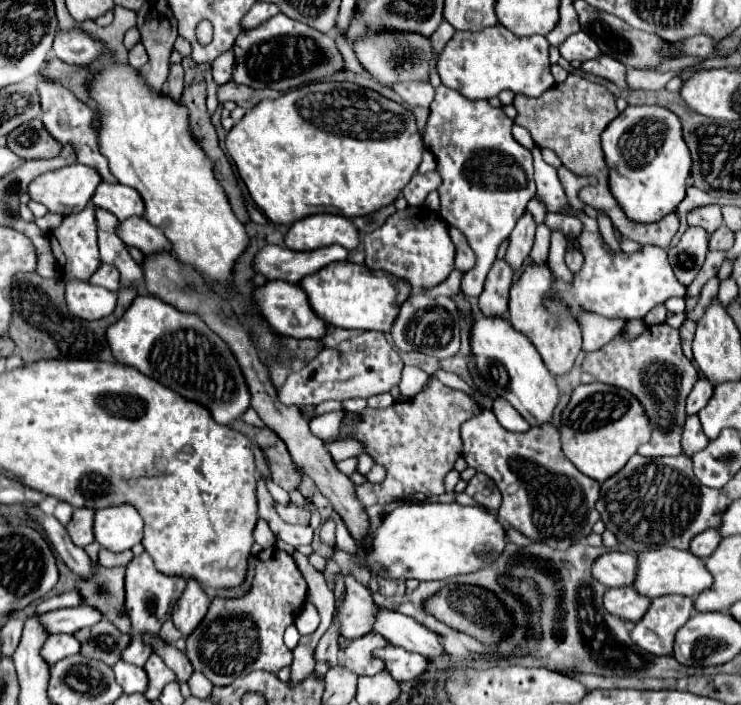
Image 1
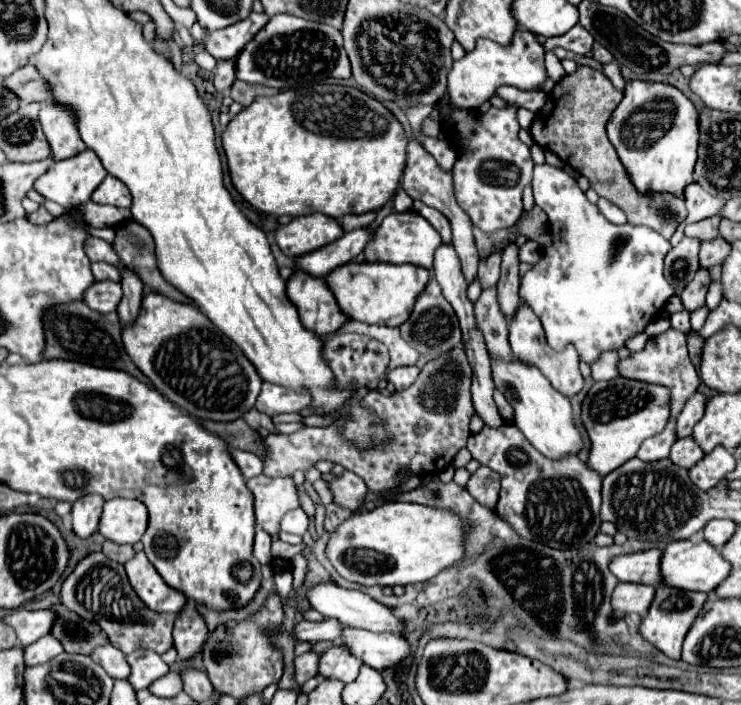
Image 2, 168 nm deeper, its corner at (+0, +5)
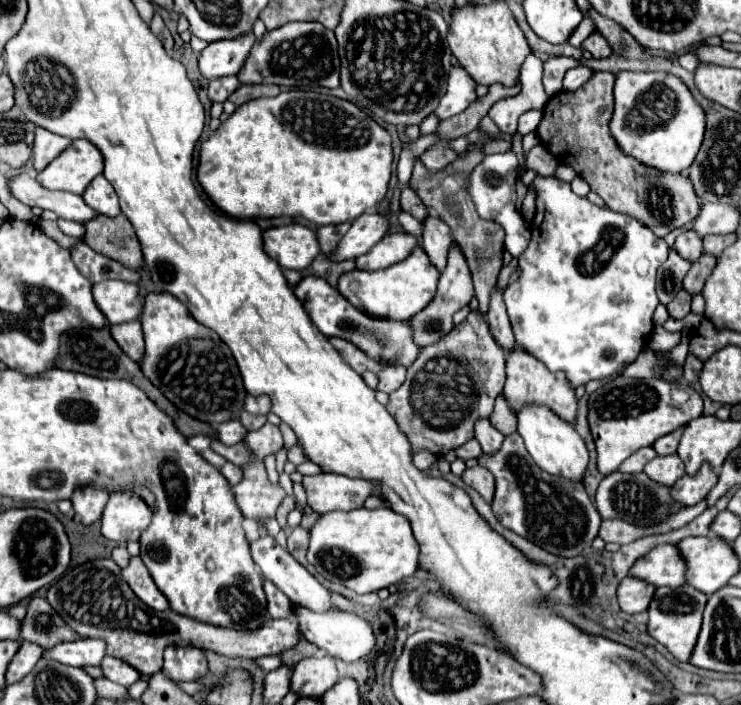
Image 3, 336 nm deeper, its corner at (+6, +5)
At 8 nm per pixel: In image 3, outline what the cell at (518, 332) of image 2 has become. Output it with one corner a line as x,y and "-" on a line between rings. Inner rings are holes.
515,350
507,354
507,382
503,390
503,398
507,400
511,412
519,412
523,406
529,404
541,404
549,408
553,414
561,416
561,420
567,420
569,424
575,424
575,412
577,412
577,398
573,388
567,384
565,374
549,372
545,364
541,364
537,358
529,356
523,350

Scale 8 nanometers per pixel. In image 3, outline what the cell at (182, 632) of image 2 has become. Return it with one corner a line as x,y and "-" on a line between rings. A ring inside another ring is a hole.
167,646
165,650
165,674
173,682
185,680
199,680
207,674
207,658
205,652
199,648
181,648
181,646

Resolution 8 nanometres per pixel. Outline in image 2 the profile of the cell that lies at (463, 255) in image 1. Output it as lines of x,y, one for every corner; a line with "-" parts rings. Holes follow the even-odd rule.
415,200
413,210
419,212
419,214
441,234
441,238
443,238
445,244
451,244
451,226
449,226
449,220
447,220
439,210
435,210
435,208
419,202
419,200

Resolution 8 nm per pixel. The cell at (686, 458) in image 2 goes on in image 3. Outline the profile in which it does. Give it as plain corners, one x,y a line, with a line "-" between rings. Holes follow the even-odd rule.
671,454
671,456
657,456
655,460
651,460
645,470
643,470
651,480
655,480
657,484
665,484
665,486
673,486
675,480
679,480
685,474
685,466
681,462
679,456

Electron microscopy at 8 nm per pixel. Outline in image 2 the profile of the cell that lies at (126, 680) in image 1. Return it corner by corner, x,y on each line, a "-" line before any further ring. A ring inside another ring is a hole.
111,644
97,648
91,654
91,658
93,658
93,662
101,664
117,680
127,680
127,676
131,674
131,668
127,668
127,656
123,652
119,652
119,648
115,648

